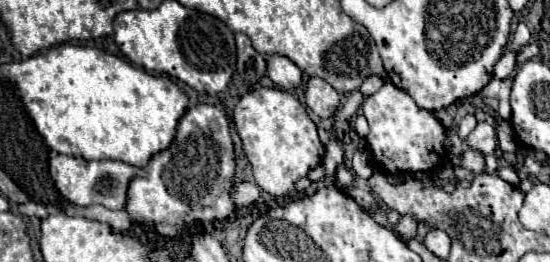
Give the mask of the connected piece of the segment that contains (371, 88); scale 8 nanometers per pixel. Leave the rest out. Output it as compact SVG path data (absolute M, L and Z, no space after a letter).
M369 76L369 78L361 84L359 90L361 90L365 96L371 96L371 94L375 94L381 86L383 86L383 80L379 80L377 76Z

